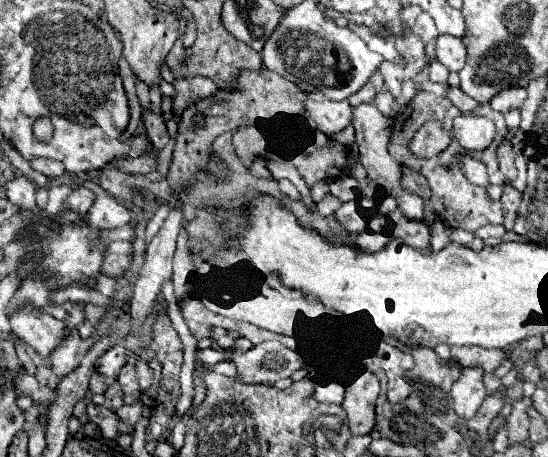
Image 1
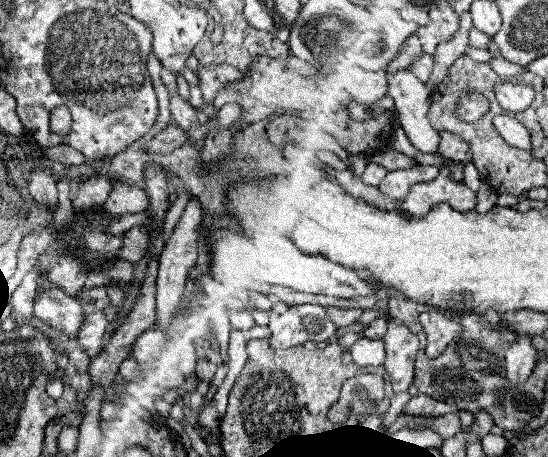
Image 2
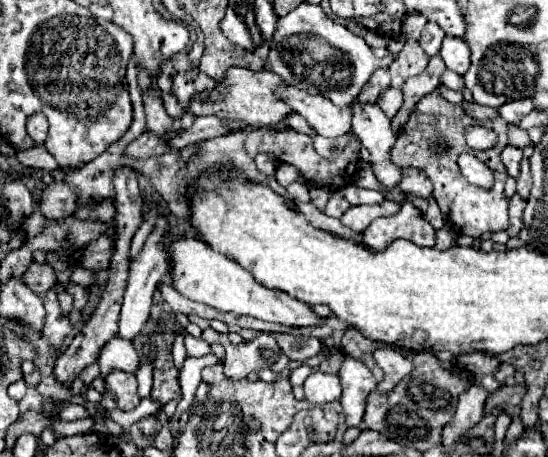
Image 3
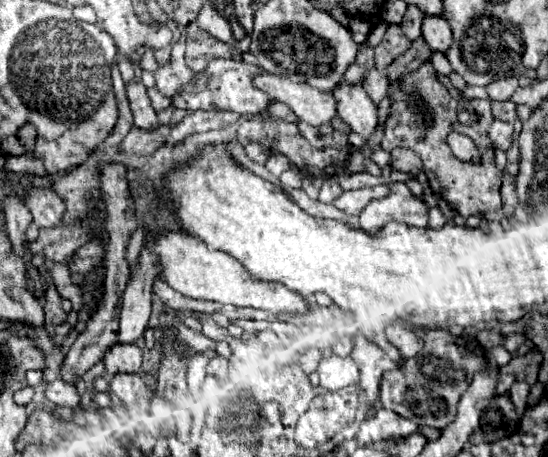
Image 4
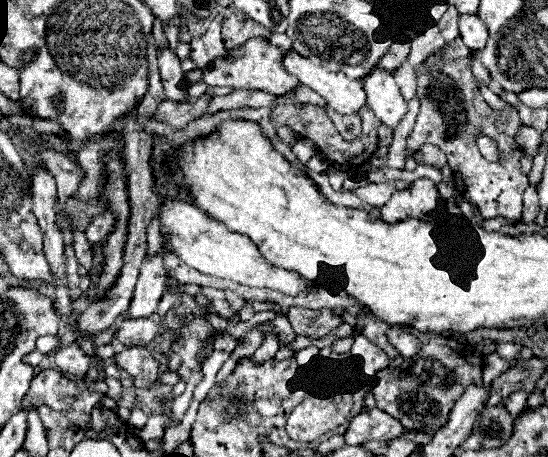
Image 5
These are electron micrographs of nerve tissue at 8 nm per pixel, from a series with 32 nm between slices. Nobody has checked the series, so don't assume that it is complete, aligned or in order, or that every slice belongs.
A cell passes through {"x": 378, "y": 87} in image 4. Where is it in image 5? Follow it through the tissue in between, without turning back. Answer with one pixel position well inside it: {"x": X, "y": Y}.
{"x": 407, "y": 78}

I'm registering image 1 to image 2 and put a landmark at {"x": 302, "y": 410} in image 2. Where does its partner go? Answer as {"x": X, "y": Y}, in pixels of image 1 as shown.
{"x": 260, "y": 447}

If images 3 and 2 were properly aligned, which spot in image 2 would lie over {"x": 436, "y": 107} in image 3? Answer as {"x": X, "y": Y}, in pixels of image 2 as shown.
{"x": 468, "y": 67}

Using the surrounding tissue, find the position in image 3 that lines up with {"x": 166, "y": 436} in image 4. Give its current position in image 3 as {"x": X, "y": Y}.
{"x": 147, "y": 443}

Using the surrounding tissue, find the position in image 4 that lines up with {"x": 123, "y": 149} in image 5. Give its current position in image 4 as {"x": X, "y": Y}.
{"x": 97, "y": 178}

